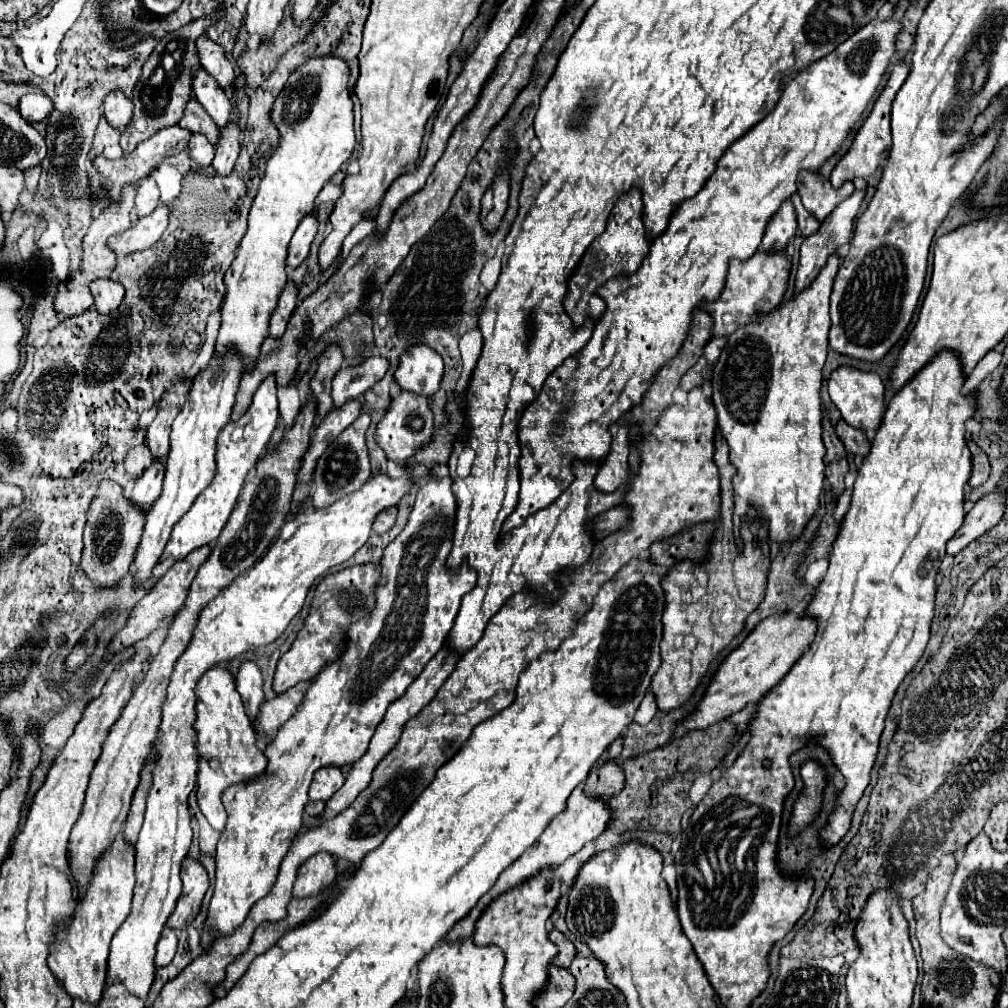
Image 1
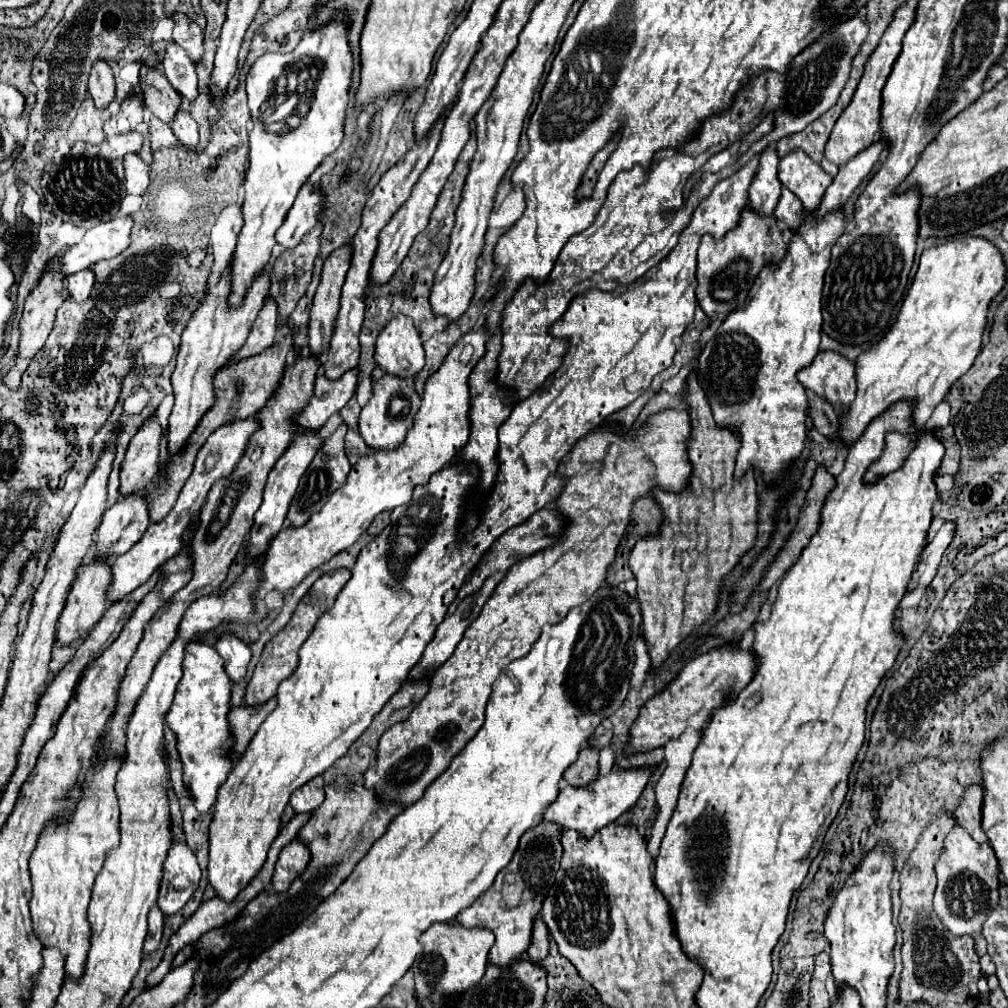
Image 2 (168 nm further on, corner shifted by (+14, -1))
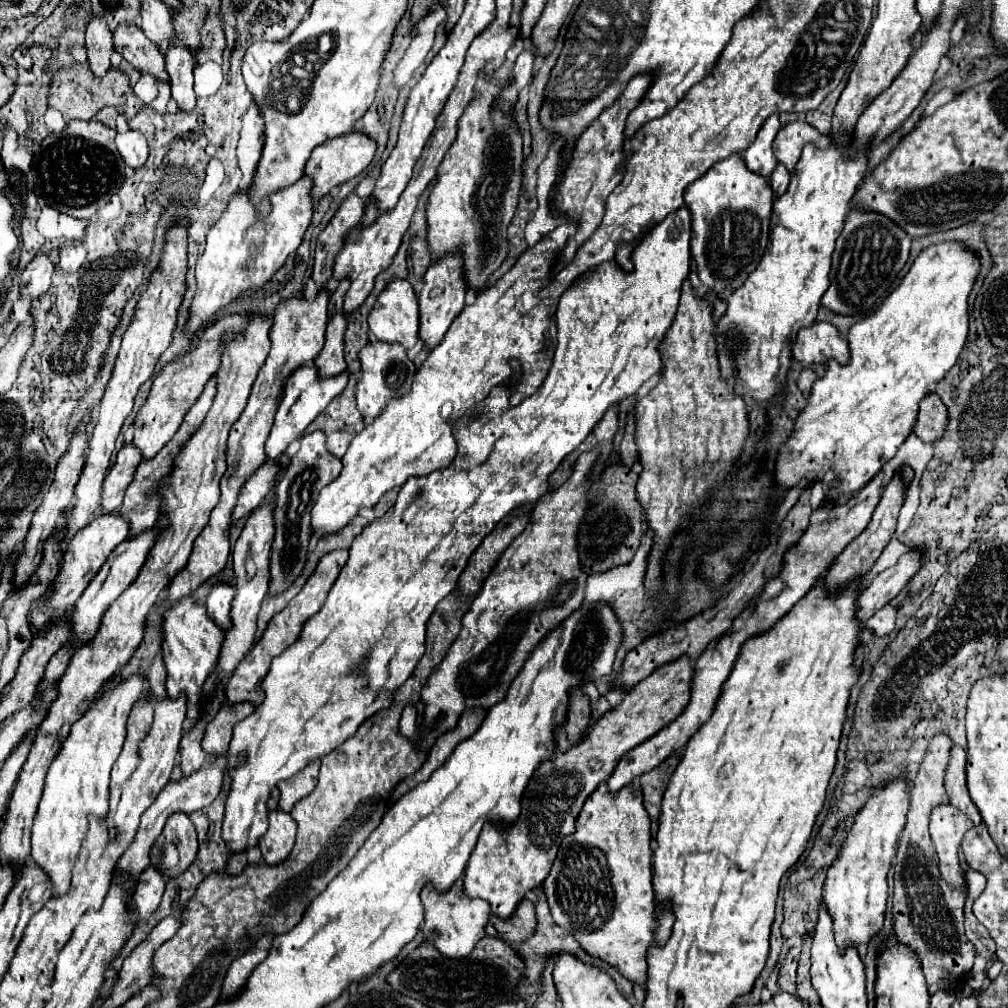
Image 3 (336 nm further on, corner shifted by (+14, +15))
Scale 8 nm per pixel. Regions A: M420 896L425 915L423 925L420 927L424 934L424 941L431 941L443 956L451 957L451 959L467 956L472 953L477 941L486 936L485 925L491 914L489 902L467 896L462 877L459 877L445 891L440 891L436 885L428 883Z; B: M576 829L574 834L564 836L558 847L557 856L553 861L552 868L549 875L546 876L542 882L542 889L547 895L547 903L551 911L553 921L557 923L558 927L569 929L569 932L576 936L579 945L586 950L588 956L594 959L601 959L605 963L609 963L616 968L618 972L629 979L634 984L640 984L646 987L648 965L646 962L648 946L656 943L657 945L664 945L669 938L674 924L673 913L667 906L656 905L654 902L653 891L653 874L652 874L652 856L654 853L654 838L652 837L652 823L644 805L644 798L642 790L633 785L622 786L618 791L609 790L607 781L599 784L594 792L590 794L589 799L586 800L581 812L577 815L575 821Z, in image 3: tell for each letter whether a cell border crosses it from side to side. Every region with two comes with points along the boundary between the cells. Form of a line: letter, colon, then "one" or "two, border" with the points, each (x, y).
A: one
B: one

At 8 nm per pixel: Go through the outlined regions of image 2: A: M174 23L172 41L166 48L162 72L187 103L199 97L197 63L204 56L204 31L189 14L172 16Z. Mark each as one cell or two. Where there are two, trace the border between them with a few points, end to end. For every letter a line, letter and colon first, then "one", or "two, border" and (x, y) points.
A: two, border (172, 41), (186, 53), (195, 65)

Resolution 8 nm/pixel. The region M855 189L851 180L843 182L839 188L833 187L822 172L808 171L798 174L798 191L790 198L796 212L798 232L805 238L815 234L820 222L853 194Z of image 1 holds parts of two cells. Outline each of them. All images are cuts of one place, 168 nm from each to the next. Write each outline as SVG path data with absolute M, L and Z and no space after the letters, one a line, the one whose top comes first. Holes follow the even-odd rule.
M808 171L798 174L798 191L805 209L822 222L838 207L844 199L855 191L853 182L843 182L841 187L835 188L824 178L822 172Z
M795 192L794 195L791 195L790 200L792 201L792 206L795 208L798 232L805 238L808 235L815 234L820 227L820 222L813 214L805 209L805 206L800 199L800 195L797 194L797 192Z

